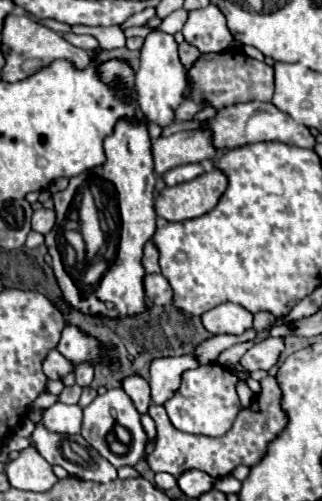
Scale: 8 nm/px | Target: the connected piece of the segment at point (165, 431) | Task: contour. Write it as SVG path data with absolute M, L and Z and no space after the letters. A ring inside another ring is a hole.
M264 377L260 381L260 393L254 397L250 407L242 407L232 429L222 435L222 437L204 437L204 435L184 435L182 431L172 431L172 423L166 417L166 411L162 405L150 405L148 413L156 423L158 435L156 435L156 445L154 451L146 455L146 463L150 465L150 469L154 473L158 471L166 471L174 477L178 477L182 471L186 469L200 469L208 475L212 475L214 479L218 477L226 477L232 473L234 467L238 465L246 465L252 467L256 465L264 451L266 445L284 429L286 425L286 415L280 409L280 399L282 393L278 389L278 383L274 377Z

